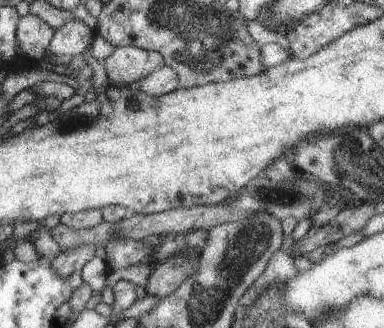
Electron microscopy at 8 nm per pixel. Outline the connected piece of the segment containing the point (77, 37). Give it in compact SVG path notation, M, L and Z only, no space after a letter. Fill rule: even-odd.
M75 18L63 23L54 30L54 37L46 47L52 55L71 55L87 53L92 41L93 31L82 21Z

